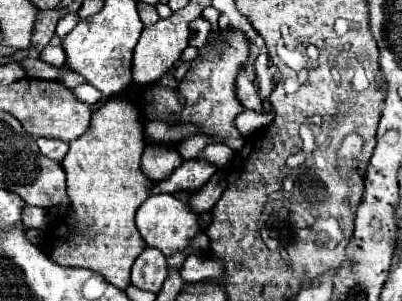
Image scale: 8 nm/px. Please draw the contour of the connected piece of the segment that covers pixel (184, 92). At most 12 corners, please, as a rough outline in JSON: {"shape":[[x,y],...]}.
{"shape":[[232,28],[210,38],[180,80],[180,122],[230,148],[244,138],[234,80],[248,40]]}

